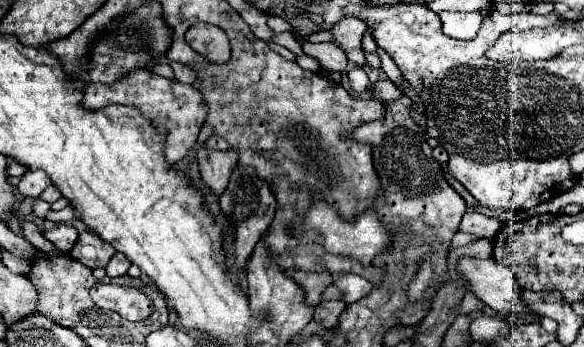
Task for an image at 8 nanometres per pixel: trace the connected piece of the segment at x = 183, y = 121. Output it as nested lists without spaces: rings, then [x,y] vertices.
[[[137,69],[135,73],[131,73],[129,77],[125,77],[121,83],[113,83],[113,85],[101,85],[101,83],[93,83],[85,89],[85,99],[83,99],[83,107],[85,109],[103,109],[111,103],[119,103],[119,105],[137,105],[139,109],[143,109],[143,115],[147,119],[151,119],[153,123],[161,125],[163,129],[167,129],[167,161],[171,165],[179,163],[189,149],[193,149],[199,129],[205,123],[207,117],[207,105],[201,97],[201,93],[193,87],[193,85],[185,85],[179,81],[169,81],[161,75],[155,75],[151,71],[141,71]]]

